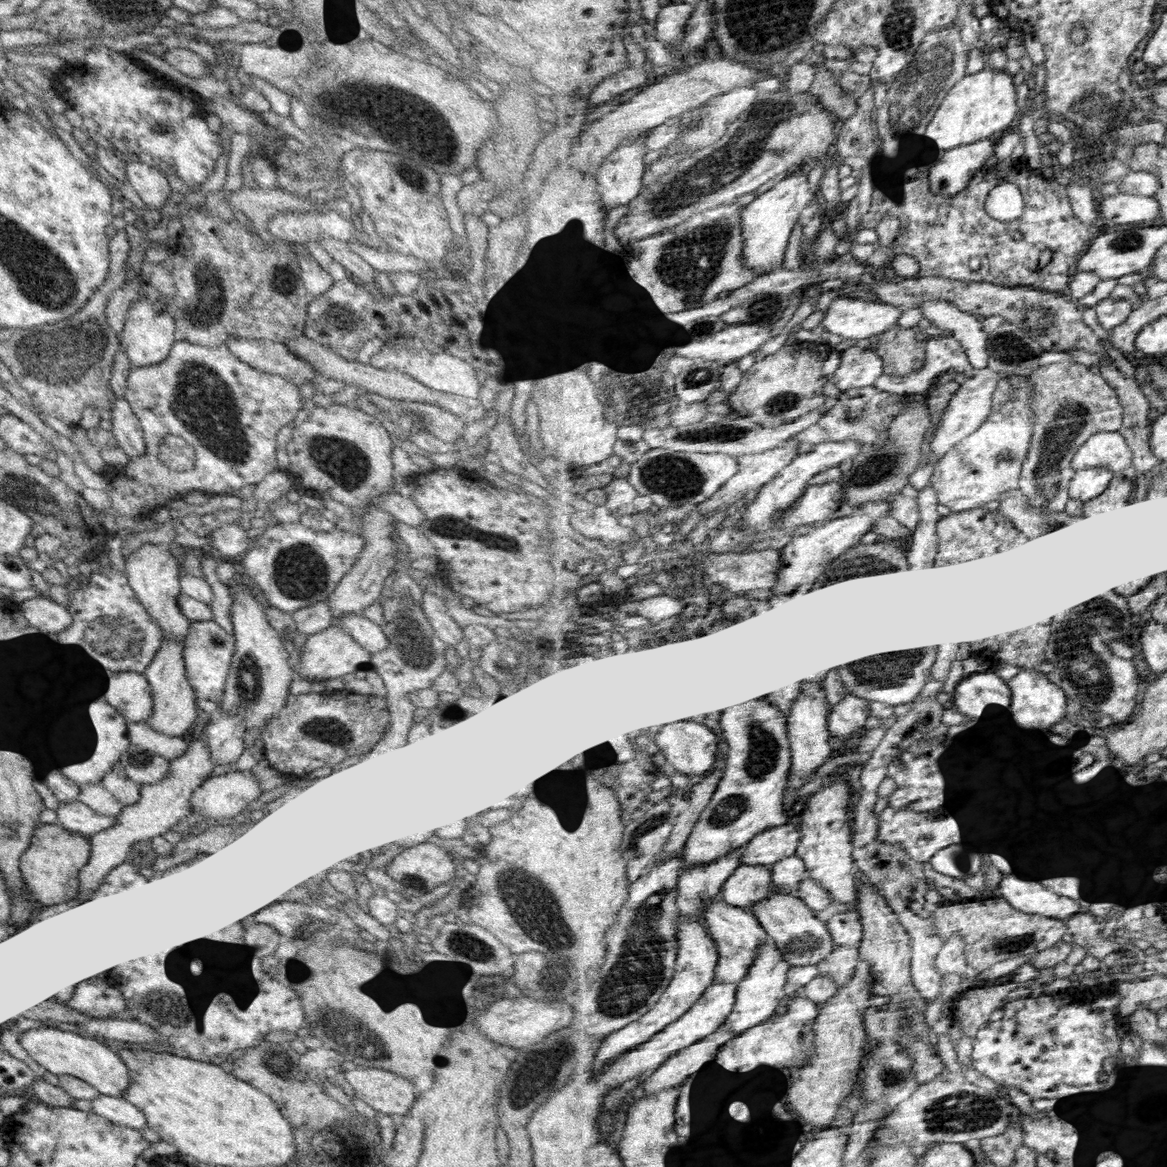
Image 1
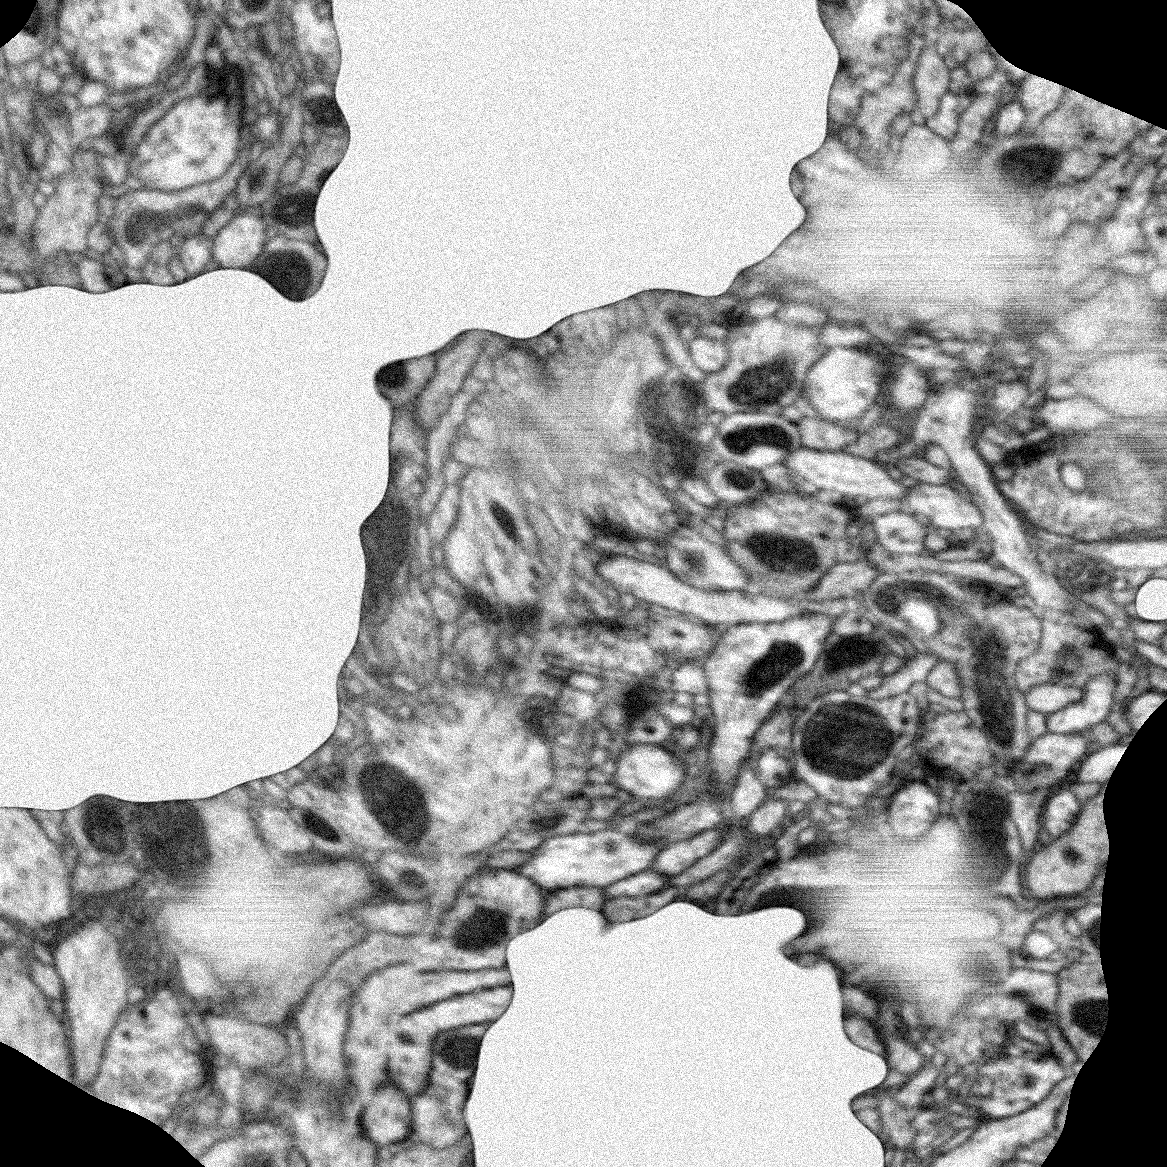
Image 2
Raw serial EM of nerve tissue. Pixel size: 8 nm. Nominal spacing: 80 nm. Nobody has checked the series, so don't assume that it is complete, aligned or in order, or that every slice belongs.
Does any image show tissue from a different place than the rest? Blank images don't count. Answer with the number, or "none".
none

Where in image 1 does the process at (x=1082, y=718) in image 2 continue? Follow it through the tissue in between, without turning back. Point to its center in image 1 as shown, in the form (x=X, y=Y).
(x=1087, y=486)

